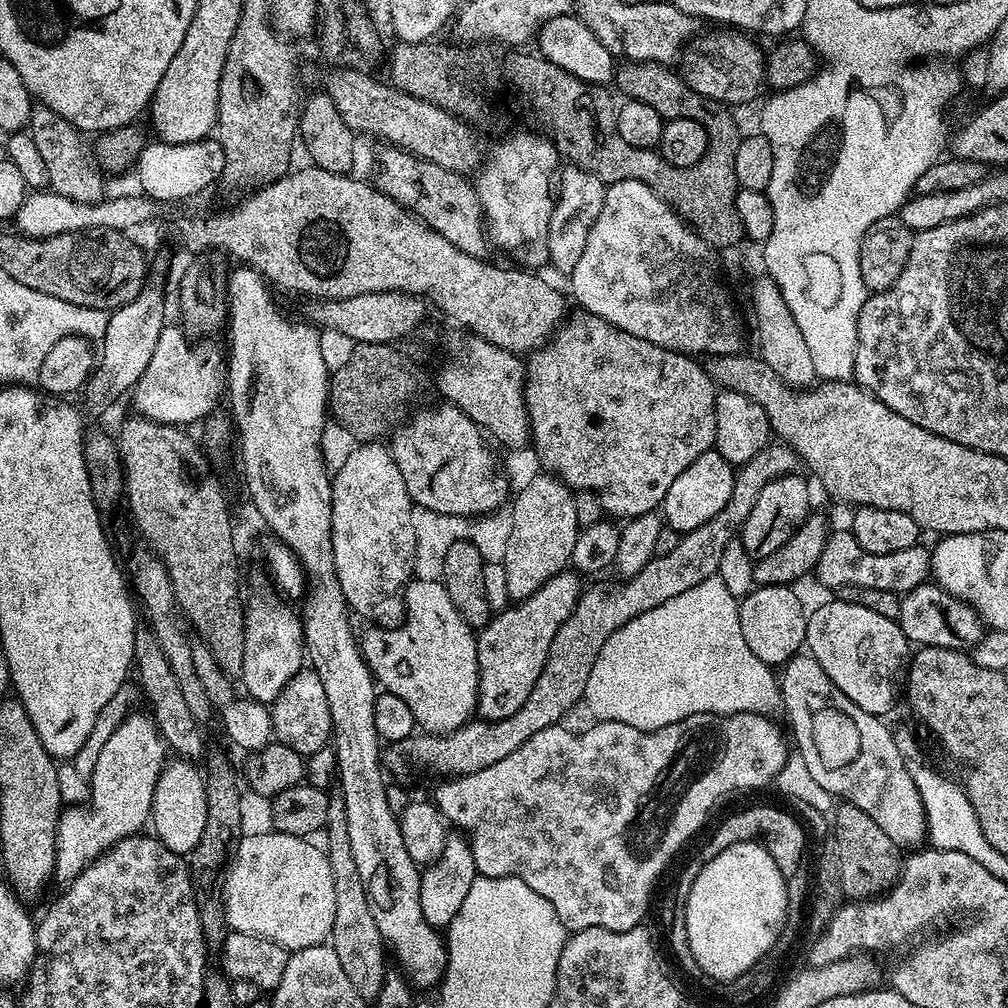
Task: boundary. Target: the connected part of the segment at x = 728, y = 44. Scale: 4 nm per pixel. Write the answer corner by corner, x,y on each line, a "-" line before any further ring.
716,30
720,32
708,32
697,35
685,47
682,53
682,69
683,79
698,92
705,95
706,98
719,100
727,106
735,106
734,104
748,104
760,92
760,87
764,88
765,81
765,63
766,56
756,49
757,41
751,35
745,34
739,30

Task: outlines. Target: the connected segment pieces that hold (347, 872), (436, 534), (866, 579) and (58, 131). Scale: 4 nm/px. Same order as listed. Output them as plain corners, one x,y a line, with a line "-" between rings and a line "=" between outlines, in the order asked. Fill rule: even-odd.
326,848
330,872
334,874
334,926
330,937
330,946
334,954
338,954
338,962
342,962
342,970
346,970
346,978
354,985
354,990
362,994
366,1001
375,1001
378,990
382,990
382,982
386,965
386,945
384,935
374,923
374,914
370,914
370,902
366,902
366,890
362,886
362,878
358,875
358,866
354,862
352,848
=
413,507
410,516
415,532
415,565
412,567
413,577
422,581
440,580
444,575
446,549
456,541
470,541
477,546
485,562
501,562
505,558
506,547
512,533
513,518
508,512
489,513
481,517
458,515
439,515
434,511
=
851,530
833,531
829,535
826,550
822,550
822,558
818,558
814,569
817,579
833,590
862,586
870,590
890,590
901,594
925,583
931,571
932,554
927,547
923,548
923,543
918,542
912,548
898,550
898,554
870,554
870,550
862,550
862,546
858,546
858,538
854,538
=
43,106
32,109
30,131
34,138
34,146
38,146
41,157
46,162
48,188
62,194
66,198
74,198
74,202
99,204
106,196
106,176
93,153
84,145
85,137
62,114

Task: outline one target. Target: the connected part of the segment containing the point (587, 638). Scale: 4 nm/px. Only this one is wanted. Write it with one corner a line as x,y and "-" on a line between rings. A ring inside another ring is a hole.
783,442
768,443
762,451
754,454
754,458
750,458
750,462
739,465
734,490
730,494
730,502
726,502
723,510
714,514
714,518
710,518
710,522
702,522
702,526
683,533
678,546
674,546
674,550
670,550
670,554
656,556
646,566
642,566
642,570
638,570
638,574
620,582
624,584
616,584
613,588
608,584
596,584
593,588
585,587
580,593
580,599
577,600
570,618
566,618
566,622
562,622
558,634
554,634
554,642
550,642
550,654
546,658
546,666
542,666
542,674
538,674
538,682
534,682
534,690
530,690
526,702
522,702
520,709
514,714
510,714
510,718
487,722
476,718
463,724
458,730
448,732
445,736
435,734
407,736
402,742
398,742
389,749
391,764
404,768
413,760
414,763
421,764
422,767
429,768
432,772
445,772
443,775
448,778
474,774
478,770
486,770
486,766
494,766
494,762
502,762
502,758
506,758
506,754
514,754
514,750
518,750
518,746
522,746
530,738
534,738
534,734
538,734
538,730
557,727
563,721
560,719
575,704
579,705
583,701
586,678
590,678
590,669
594,666
594,658
598,658
606,638
610,638
610,634
614,634
614,630
618,630
626,622
638,618
638,614
646,614
646,610
654,610
654,606
662,606
662,602
670,602
670,598
678,598
678,594
686,594
686,590
694,590
694,586
707,585
711,581
708,579
713,579
717,575
719,562
722,559
722,554
726,553
728,544
733,543
738,529
746,522
750,510
754,510
754,502
762,488
774,478
795,473
797,471
796,464
798,465
798,457
787,444

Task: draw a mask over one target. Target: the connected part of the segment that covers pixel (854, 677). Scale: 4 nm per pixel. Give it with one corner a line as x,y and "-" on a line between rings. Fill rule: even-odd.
834,598
817,612
807,615
805,645
828,678
862,710
884,716
896,690
903,683
912,646
902,634
899,621
888,619
861,604

